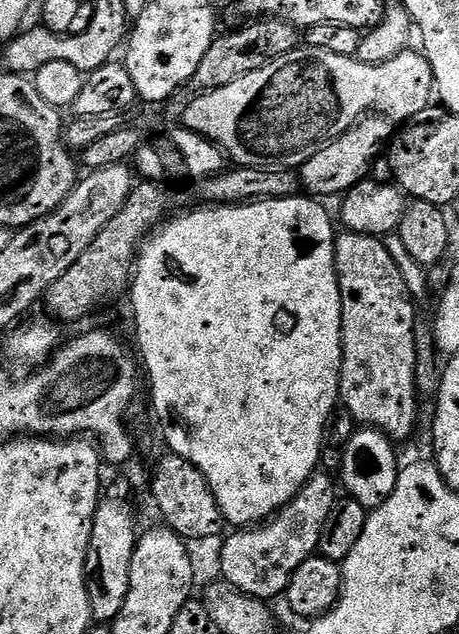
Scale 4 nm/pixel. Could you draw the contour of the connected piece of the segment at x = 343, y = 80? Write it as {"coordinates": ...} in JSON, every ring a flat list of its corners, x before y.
{"coordinates":[[293,47,284,53,276,54,272,61,265,62,265,64,260,65,258,69,253,69,249,72,245,77,235,79,223,87,198,92,196,94,197,98,185,109,184,128,195,131,201,137,206,137,208,141,215,142,220,149,225,150,228,158,238,166,244,167,250,165,256,169,296,170,298,167,309,162,324,145,330,145,335,139,342,137,342,135,353,125,356,125,362,117,374,113,377,115,388,115,394,122,404,123,408,121,410,117,419,115,419,111,430,108,432,101,429,100,434,100,435,86,433,84,433,68,429,60,425,58,424,52,416,51,417,53,413,53,414,51,406,51,395,55,395,59,384,61,378,65,372,65,371,63,363,63,357,60,356,56,348,57,343,54,335,54,333,51,327,49,315,49,310,47,302,47,303,49,297,48,298,47]]}

